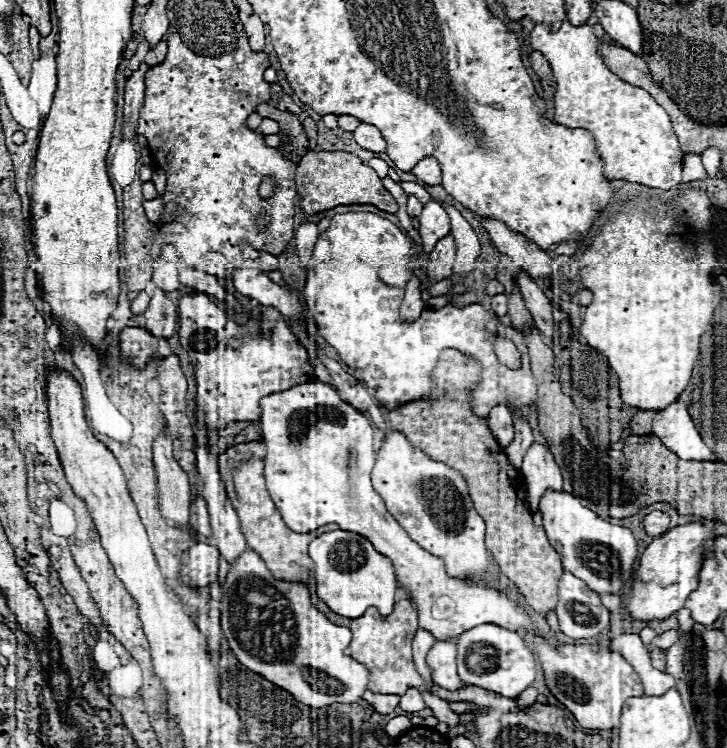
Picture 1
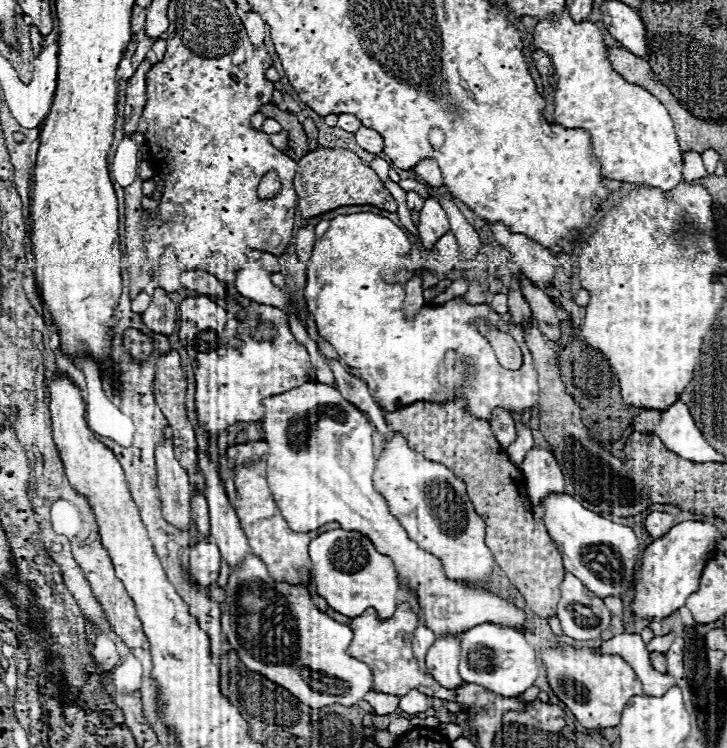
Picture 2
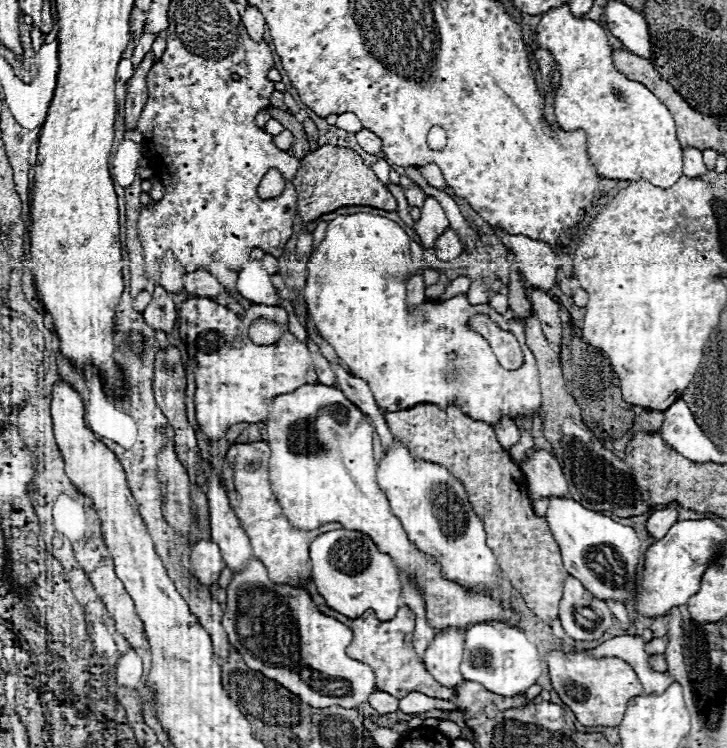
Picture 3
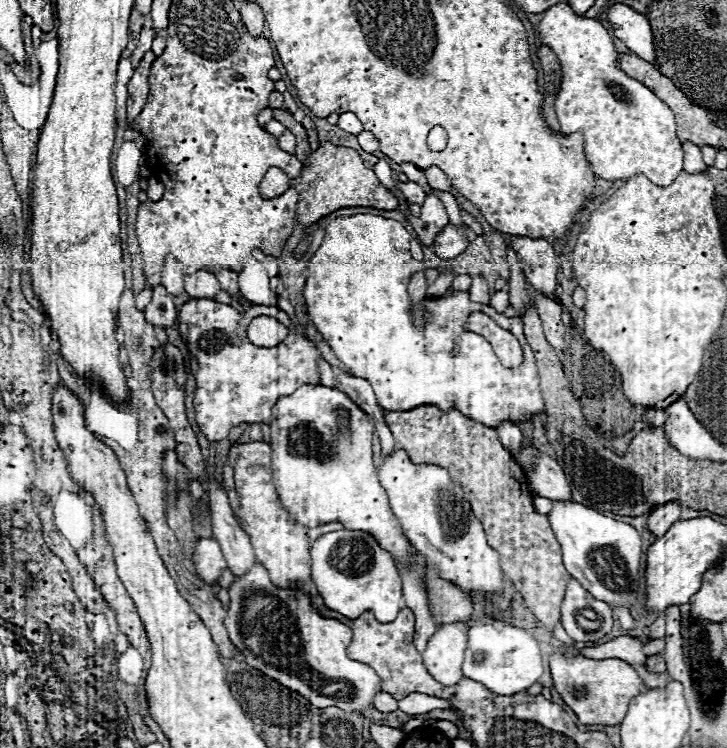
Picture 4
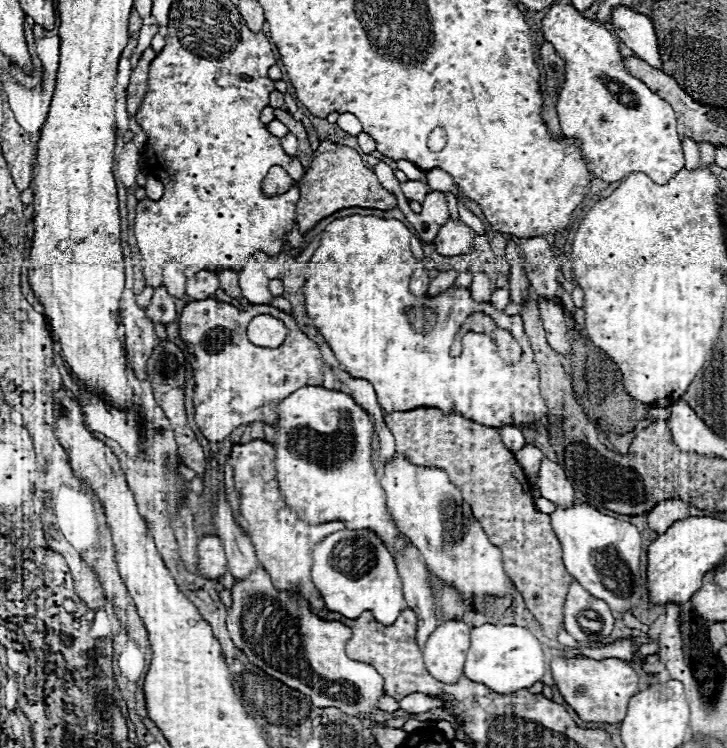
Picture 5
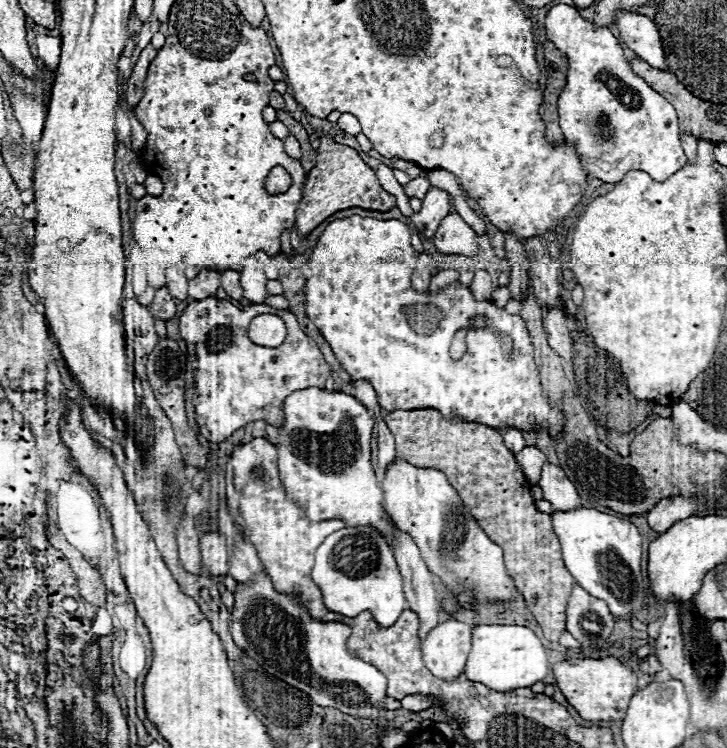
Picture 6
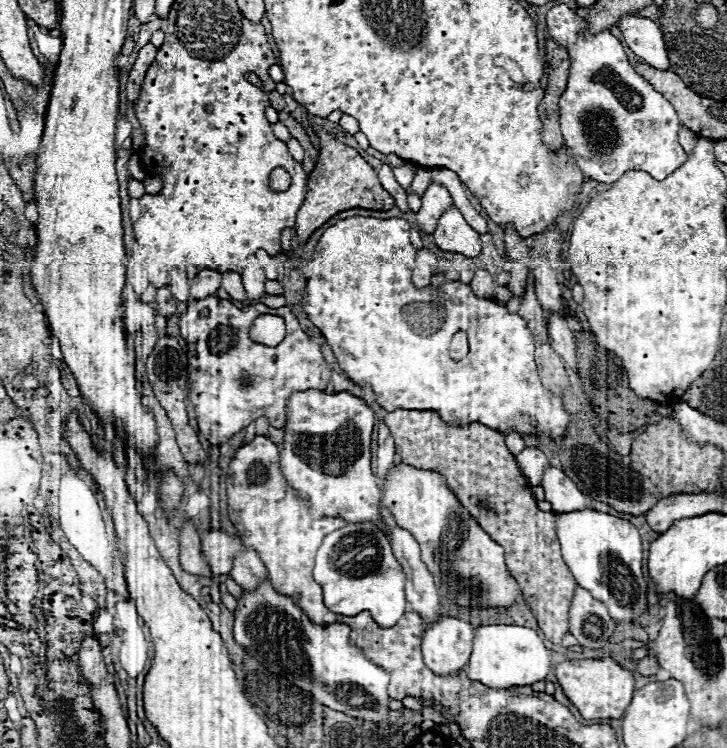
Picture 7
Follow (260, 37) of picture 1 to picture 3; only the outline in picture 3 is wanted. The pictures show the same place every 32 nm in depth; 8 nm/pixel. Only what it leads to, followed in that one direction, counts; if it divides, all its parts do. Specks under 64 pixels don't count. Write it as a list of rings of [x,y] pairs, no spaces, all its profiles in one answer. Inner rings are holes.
[[[246,6],[244,8],[244,12],[242,12],[242,22],[244,22],[244,26],[246,26],[246,30],[248,30],[248,34],[250,34],[250,38],[254,40],[254,42],[258,42],[258,40],[262,40],[264,38],[264,16],[260,14],[260,10],[256,8],[256,6]]]

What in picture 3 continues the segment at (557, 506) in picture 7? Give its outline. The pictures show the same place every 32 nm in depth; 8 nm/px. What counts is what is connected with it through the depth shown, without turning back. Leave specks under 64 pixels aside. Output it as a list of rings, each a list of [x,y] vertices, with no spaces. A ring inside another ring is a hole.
[[[536,450],[534,454],[530,454],[528,462],[522,464],[522,472],[526,474],[532,500],[570,496],[562,468],[548,452]]]

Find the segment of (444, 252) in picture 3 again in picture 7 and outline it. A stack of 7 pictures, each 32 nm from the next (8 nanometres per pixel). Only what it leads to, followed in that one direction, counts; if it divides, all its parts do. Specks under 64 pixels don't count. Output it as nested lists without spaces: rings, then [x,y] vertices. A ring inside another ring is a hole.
[[[450,206],[438,220],[434,230],[434,240],[442,250],[474,258],[482,252],[480,234],[468,226],[456,206]]]

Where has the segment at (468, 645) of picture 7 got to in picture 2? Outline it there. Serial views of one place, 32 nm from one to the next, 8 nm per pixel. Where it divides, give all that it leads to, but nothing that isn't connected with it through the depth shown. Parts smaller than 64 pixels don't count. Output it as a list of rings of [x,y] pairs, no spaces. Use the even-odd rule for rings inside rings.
[[[462,634],[438,636],[436,642],[426,652],[426,666],[430,674],[440,686],[450,690],[462,684],[462,678],[458,674],[460,642],[462,642]]]

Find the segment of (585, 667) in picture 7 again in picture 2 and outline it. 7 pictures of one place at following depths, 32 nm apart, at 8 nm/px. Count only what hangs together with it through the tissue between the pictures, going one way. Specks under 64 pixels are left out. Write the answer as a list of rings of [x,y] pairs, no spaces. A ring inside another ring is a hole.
[[[544,648],[548,684],[554,694],[574,712],[584,728],[614,728],[620,724],[624,704],[632,696],[642,694],[642,684],[630,664],[620,656],[598,656],[592,648]]]

